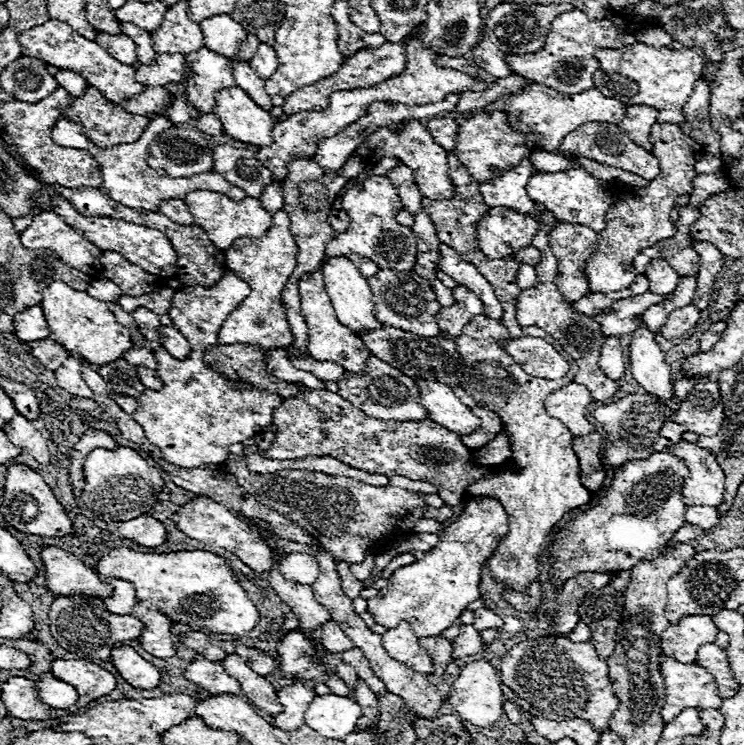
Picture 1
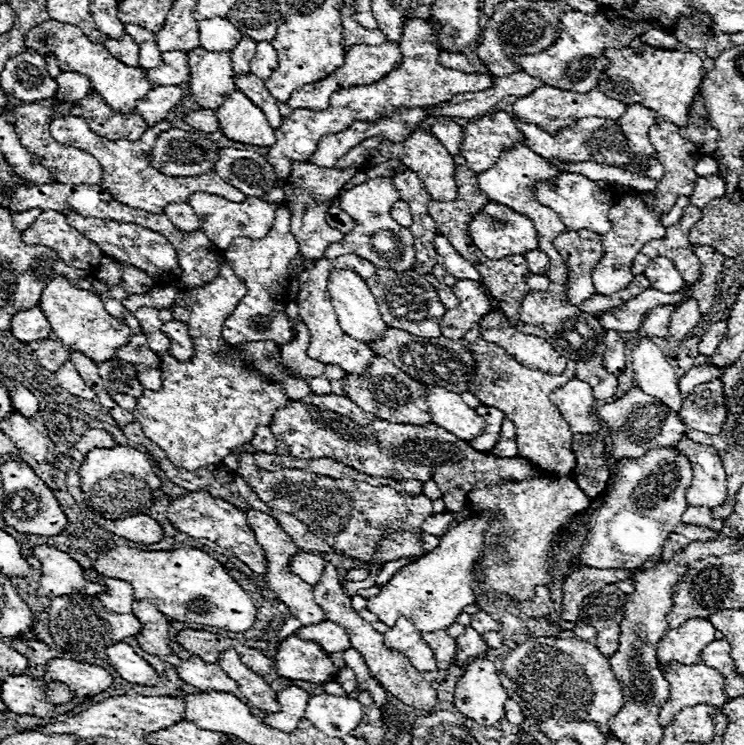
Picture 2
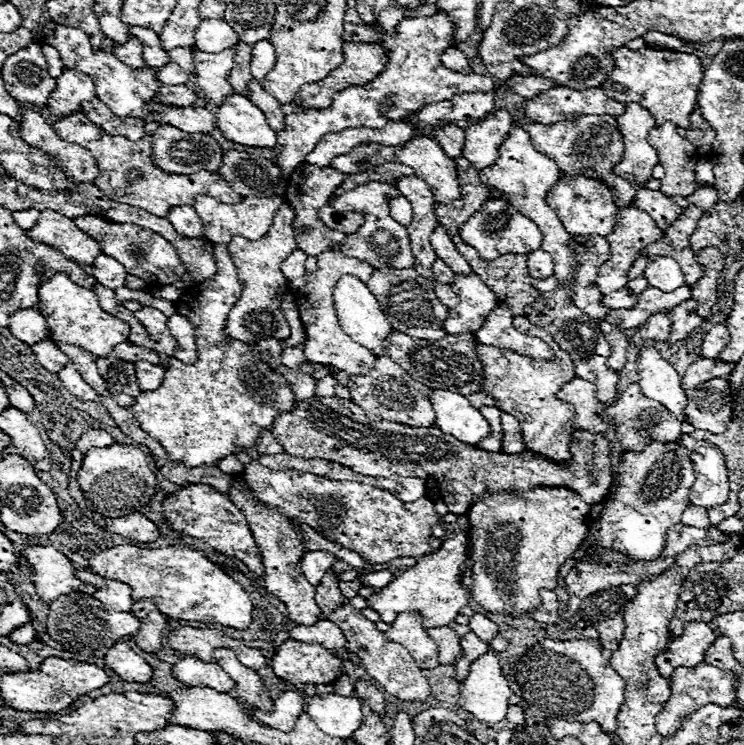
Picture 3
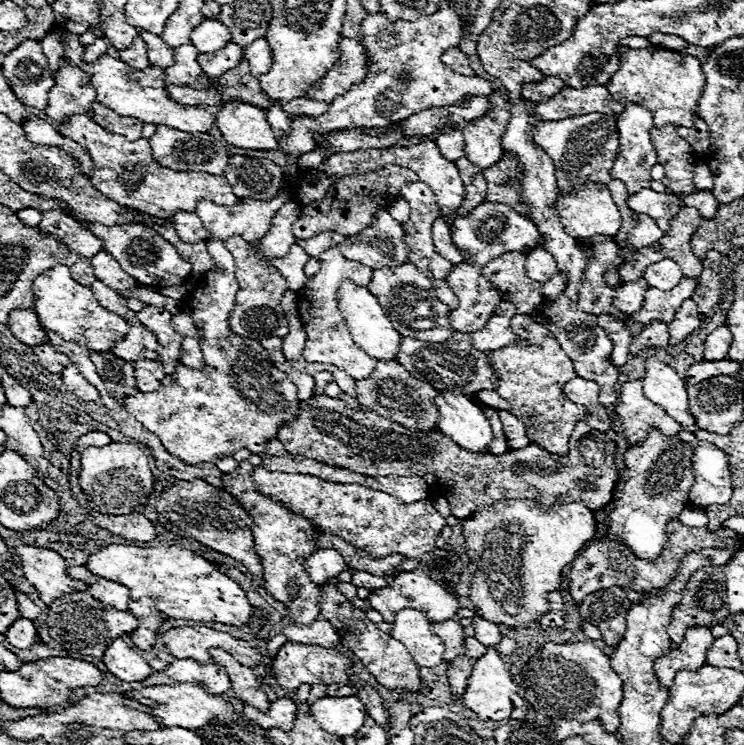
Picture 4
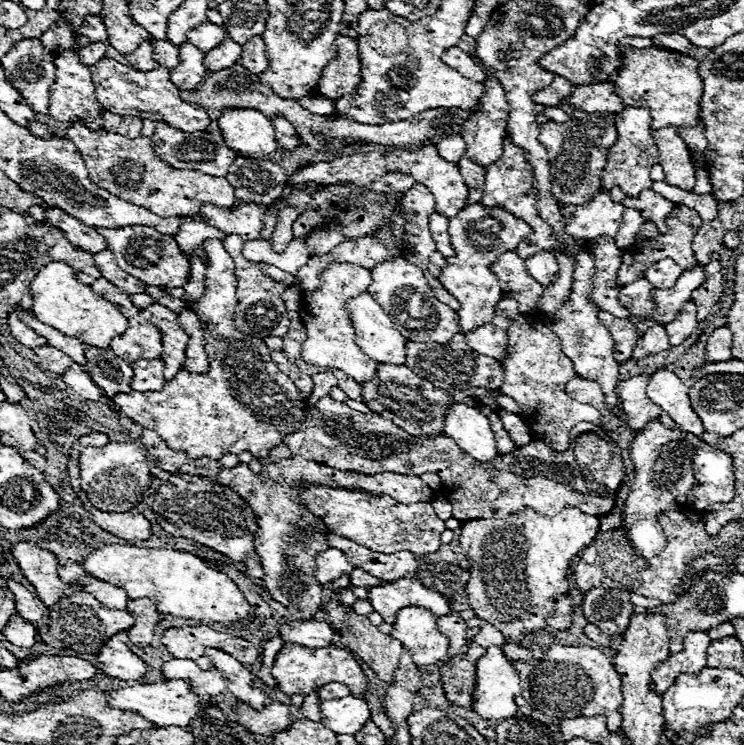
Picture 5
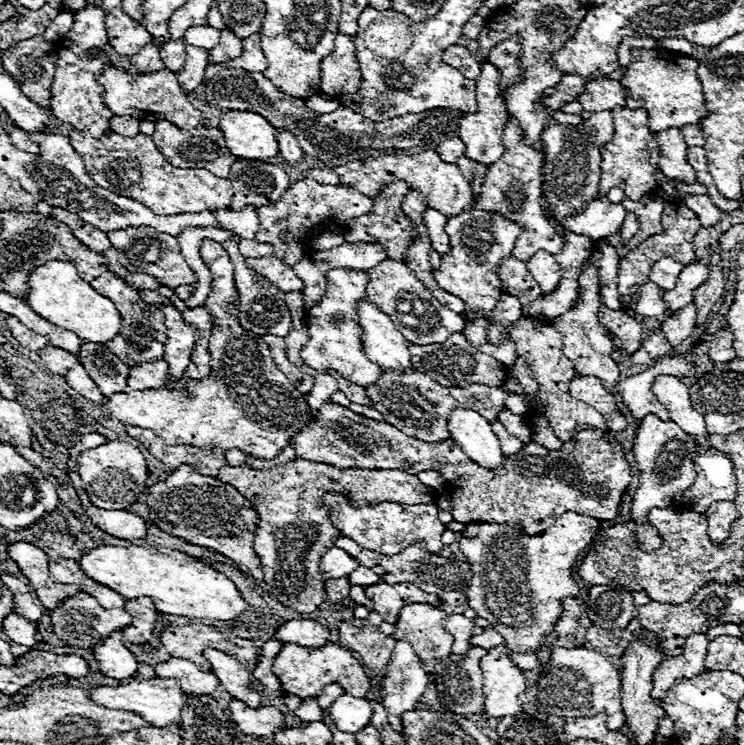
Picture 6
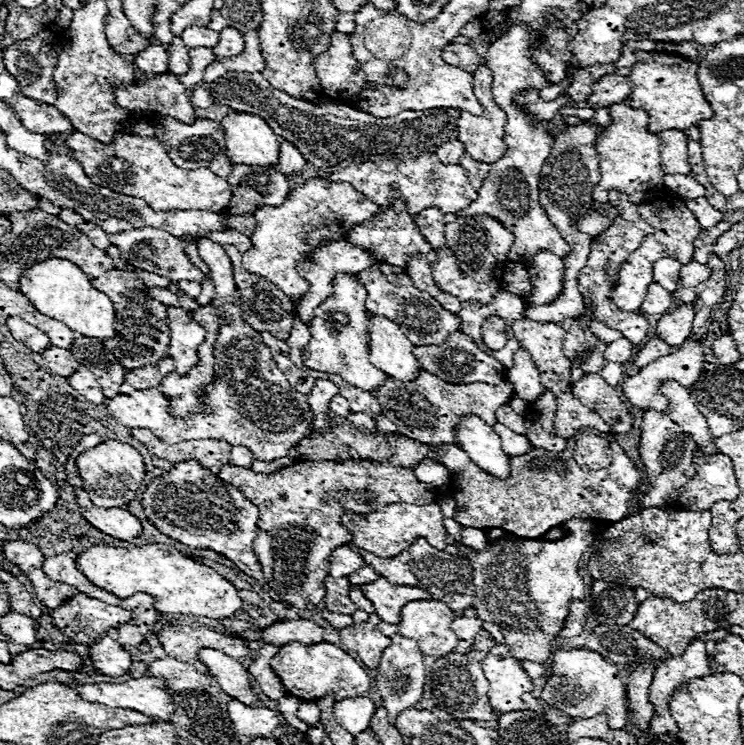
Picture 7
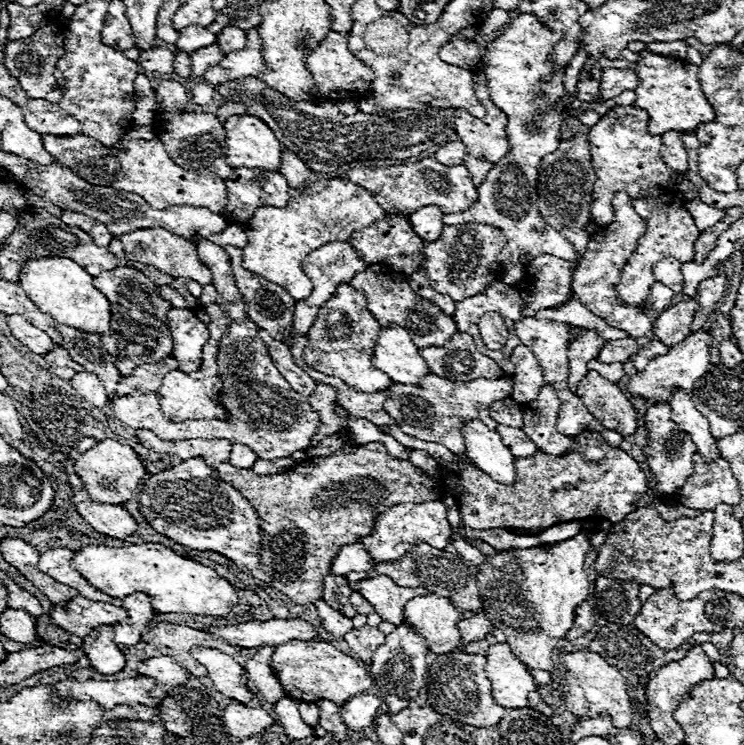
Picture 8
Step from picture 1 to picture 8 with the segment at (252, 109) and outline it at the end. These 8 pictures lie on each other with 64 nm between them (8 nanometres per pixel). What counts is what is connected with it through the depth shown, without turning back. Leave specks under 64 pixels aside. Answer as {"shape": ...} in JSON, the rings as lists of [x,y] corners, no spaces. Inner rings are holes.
{"shape":[[[230,116],[226,128],[226,162],[232,168],[260,168],[276,172],[280,168],[282,144],[274,132],[256,116]]]}

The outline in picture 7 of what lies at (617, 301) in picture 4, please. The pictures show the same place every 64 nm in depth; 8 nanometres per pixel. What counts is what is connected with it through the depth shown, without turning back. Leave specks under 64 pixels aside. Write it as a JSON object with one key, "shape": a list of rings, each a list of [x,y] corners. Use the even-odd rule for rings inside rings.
{"shape":[[[652,284],[646,290],[644,304],[640,306],[642,314],[664,314],[672,308],[672,296],[668,290],[664,290],[660,284]]]}

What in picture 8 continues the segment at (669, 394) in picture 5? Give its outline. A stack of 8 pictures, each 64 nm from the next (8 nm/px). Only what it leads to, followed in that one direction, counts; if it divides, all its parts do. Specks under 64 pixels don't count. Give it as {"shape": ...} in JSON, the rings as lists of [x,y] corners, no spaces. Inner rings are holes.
{"shape":[[[672,390],[670,392],[670,408],[672,408],[672,420],[686,432],[690,434],[692,442],[698,448],[698,454],[704,458],[704,462],[712,462],[720,456],[716,448],[716,438],[712,438],[708,420],[702,416],[692,398],[684,390]]]}

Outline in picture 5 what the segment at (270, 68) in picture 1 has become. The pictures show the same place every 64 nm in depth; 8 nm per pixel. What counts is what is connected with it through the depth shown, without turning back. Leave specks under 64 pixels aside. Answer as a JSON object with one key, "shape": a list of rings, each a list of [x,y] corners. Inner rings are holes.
{"shape":[[[254,36],[252,40],[248,40],[244,44],[240,64],[246,66],[248,70],[252,70],[252,74],[260,74],[268,68],[270,62],[268,62],[268,56],[266,56],[266,44],[264,44],[262,36]]]}

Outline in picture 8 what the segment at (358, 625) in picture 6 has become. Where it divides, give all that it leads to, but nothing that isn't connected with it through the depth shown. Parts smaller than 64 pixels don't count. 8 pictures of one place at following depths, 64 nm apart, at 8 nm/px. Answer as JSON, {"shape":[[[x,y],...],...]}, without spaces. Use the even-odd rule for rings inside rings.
{"shape":[[[364,626],[360,630],[352,630],[348,634],[344,634],[344,642],[350,646],[350,650],[354,650],[358,654],[358,658],[364,662],[364,664],[372,664],[372,658],[374,658],[374,652],[378,650],[378,646],[382,646],[386,642],[386,636],[374,628],[374,626]]]}

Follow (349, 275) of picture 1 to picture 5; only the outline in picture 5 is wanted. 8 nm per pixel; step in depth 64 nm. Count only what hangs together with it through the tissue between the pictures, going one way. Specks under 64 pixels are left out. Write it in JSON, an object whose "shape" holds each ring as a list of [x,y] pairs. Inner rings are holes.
{"shape":[[[358,294],[354,298],[350,298],[346,302],[346,310],[350,314],[354,332],[356,332],[356,344],[360,346],[360,350],[364,350],[364,354],[368,354],[368,358],[380,362],[380,364],[404,364],[404,344],[406,338],[394,328],[392,318],[382,310],[382,306],[368,294]]]}

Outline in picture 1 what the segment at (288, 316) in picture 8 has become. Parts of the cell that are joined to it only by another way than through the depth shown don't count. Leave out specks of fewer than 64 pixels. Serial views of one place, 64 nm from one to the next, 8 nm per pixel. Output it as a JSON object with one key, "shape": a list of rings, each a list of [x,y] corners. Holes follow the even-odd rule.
{"shape":[[[284,210],[274,214],[274,222],[264,238],[238,238],[226,250],[226,266],[252,288],[250,296],[226,318],[218,334],[218,344],[250,344],[262,350],[286,348],[294,342],[280,294],[296,266],[296,244],[290,234],[290,218]]]}

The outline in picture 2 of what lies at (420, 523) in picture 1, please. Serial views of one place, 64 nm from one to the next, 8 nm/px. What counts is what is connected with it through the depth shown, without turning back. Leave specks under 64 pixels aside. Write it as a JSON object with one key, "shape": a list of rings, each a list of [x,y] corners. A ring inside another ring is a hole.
{"shape":[[[451,512],[435,514],[424,521],[421,529],[428,534],[441,536],[453,519],[454,517]]]}

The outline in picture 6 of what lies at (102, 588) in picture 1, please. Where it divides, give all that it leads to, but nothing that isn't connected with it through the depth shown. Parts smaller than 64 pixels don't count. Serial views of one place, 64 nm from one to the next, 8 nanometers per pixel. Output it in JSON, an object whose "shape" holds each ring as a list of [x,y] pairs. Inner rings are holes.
{"shape":[[[14,542],[8,546],[8,556],[20,566],[22,574],[30,580],[36,590],[36,596],[46,608],[54,608],[60,600],[80,592],[78,586],[60,584],[50,576],[48,554],[38,546],[28,542]]]}

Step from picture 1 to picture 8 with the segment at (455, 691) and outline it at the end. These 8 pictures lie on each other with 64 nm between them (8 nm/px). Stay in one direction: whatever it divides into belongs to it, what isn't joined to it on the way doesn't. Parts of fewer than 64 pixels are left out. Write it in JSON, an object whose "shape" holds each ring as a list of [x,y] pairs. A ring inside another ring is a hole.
{"shape":[[[494,644],[486,656],[486,674],[492,682],[492,696],[498,706],[526,708],[526,694],[536,690],[528,668],[512,654],[508,644]]]}

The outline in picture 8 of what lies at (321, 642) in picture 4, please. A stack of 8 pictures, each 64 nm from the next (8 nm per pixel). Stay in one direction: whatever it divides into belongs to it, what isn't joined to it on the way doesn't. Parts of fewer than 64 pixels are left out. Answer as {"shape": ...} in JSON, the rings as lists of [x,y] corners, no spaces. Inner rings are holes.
{"shape":[[[274,618],[270,622],[248,622],[238,626],[204,626],[206,632],[242,646],[242,648],[258,648],[258,646],[280,646],[288,640],[314,640],[318,636],[316,626],[306,620],[282,620]]]}

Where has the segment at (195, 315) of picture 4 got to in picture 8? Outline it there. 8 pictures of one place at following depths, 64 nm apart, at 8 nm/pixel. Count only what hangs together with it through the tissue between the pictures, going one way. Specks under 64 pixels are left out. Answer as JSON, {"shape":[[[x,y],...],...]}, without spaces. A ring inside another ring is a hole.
{"shape":[[[202,240],[196,244],[196,252],[200,262],[212,270],[212,284],[216,286],[218,304],[228,314],[230,326],[220,338],[218,346],[218,370],[222,380],[222,390],[218,394],[218,402],[226,408],[228,420],[186,420],[186,422],[172,422],[160,410],[160,394],[134,394],[134,396],[120,396],[110,402],[112,412],[120,422],[130,428],[146,428],[152,430],[158,438],[168,442],[178,440],[192,440],[204,438],[214,440],[222,438],[230,444],[244,444],[248,446],[258,458],[262,460],[276,460],[288,458],[292,452],[304,450],[318,428],[318,414],[312,410],[306,396],[294,392],[290,384],[280,376],[278,368],[270,360],[266,344],[258,338],[258,326],[248,318],[244,312],[244,298],[234,282],[230,258],[226,256],[222,246],[216,246],[210,240]]]}

